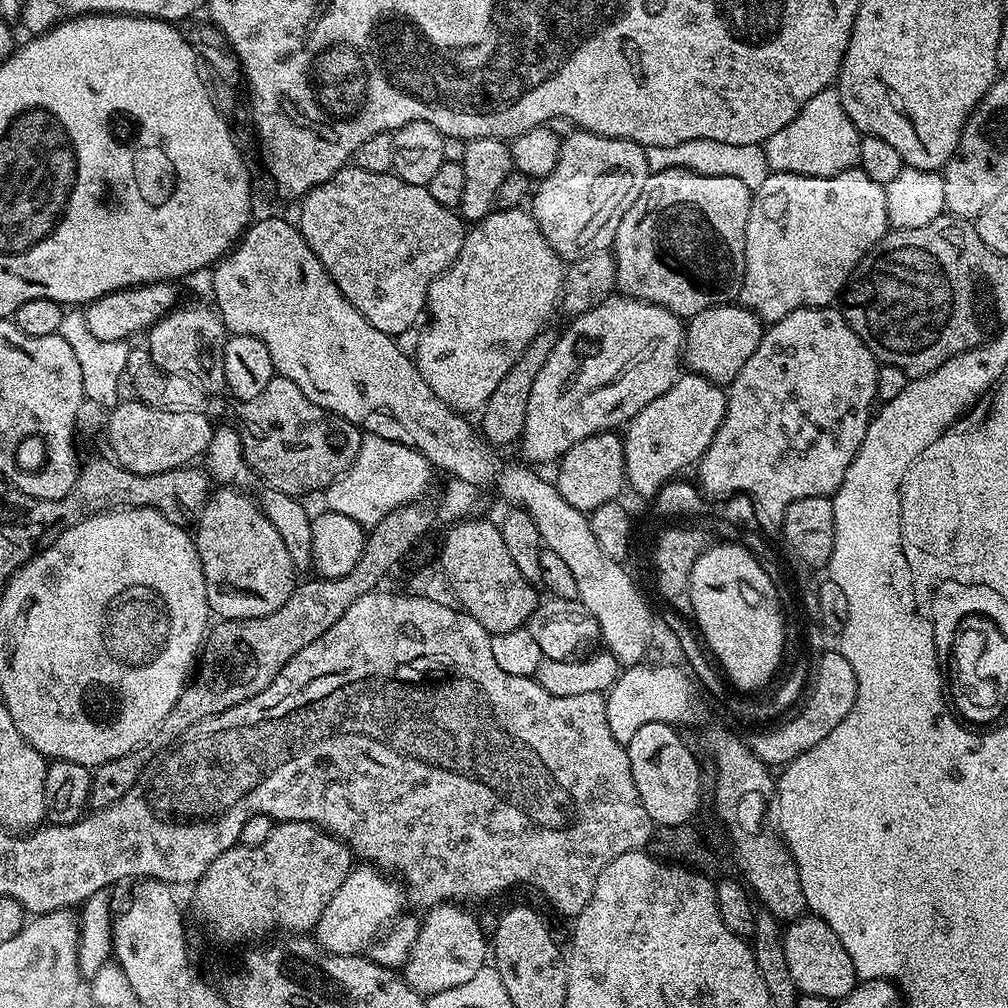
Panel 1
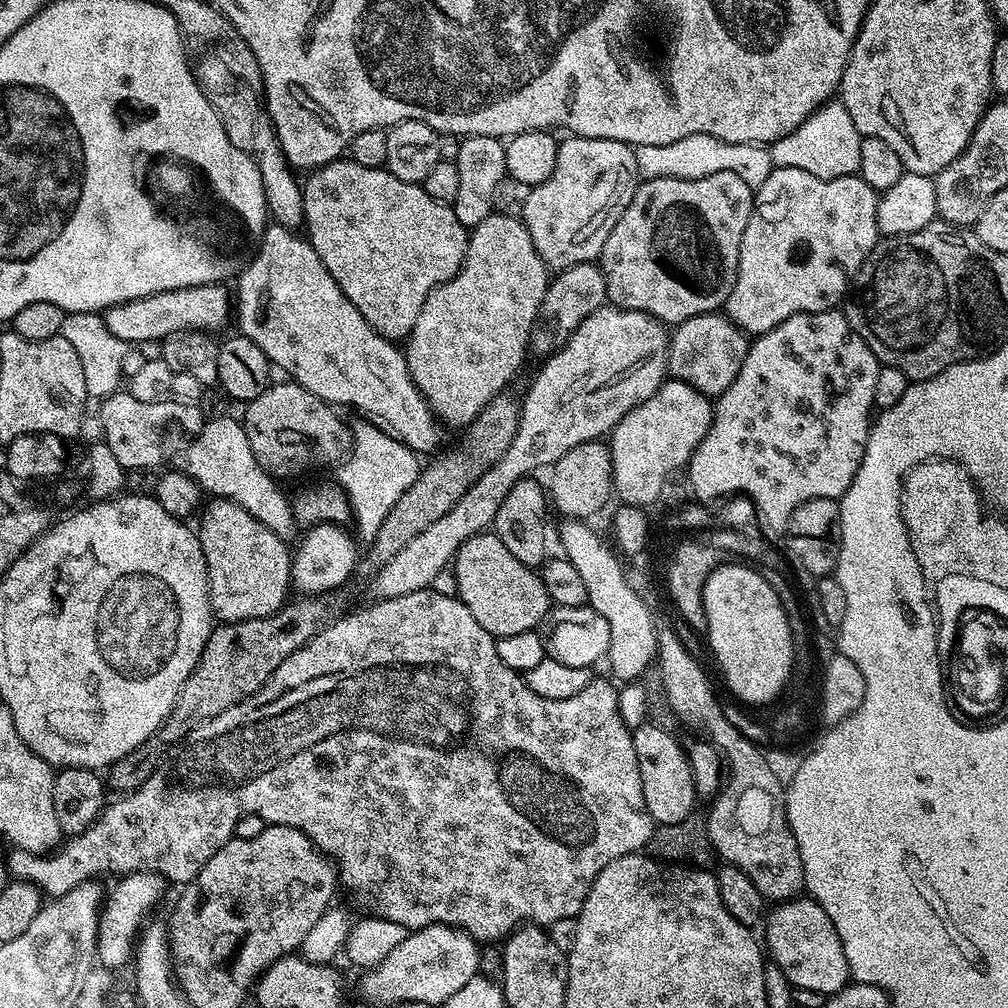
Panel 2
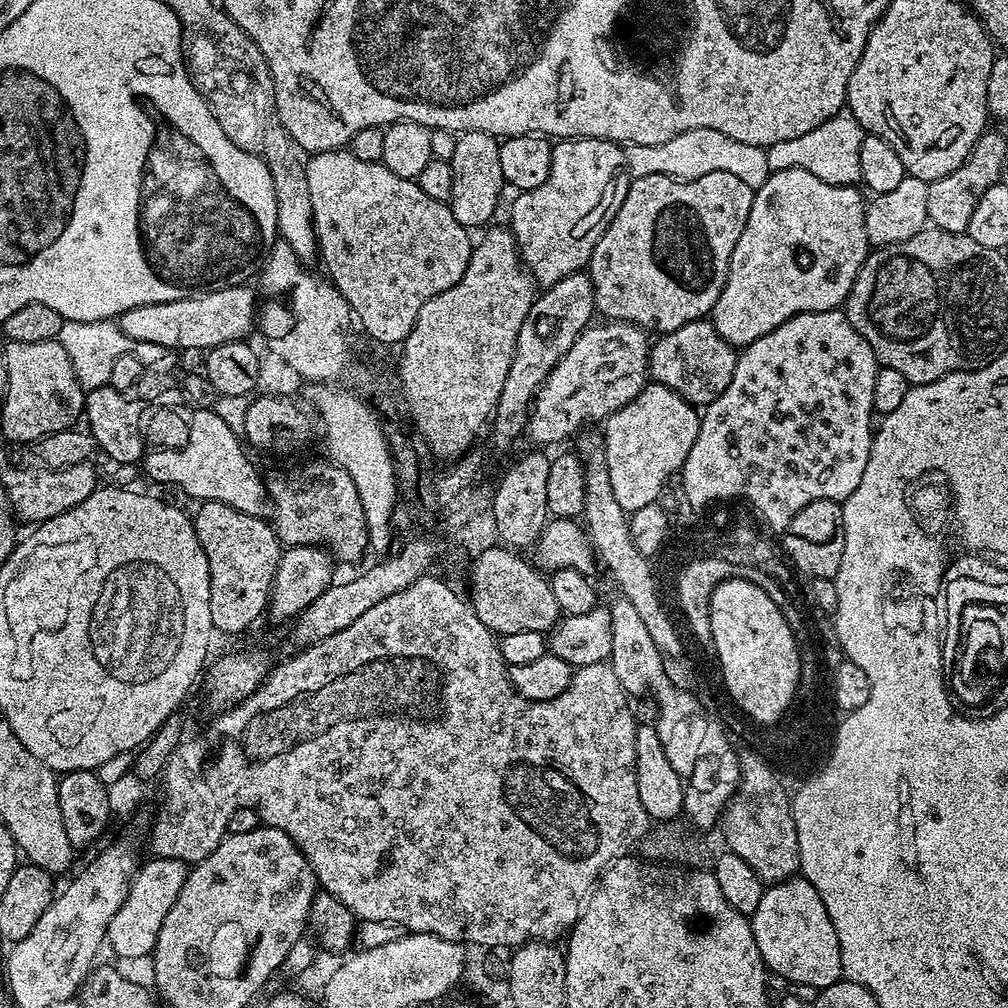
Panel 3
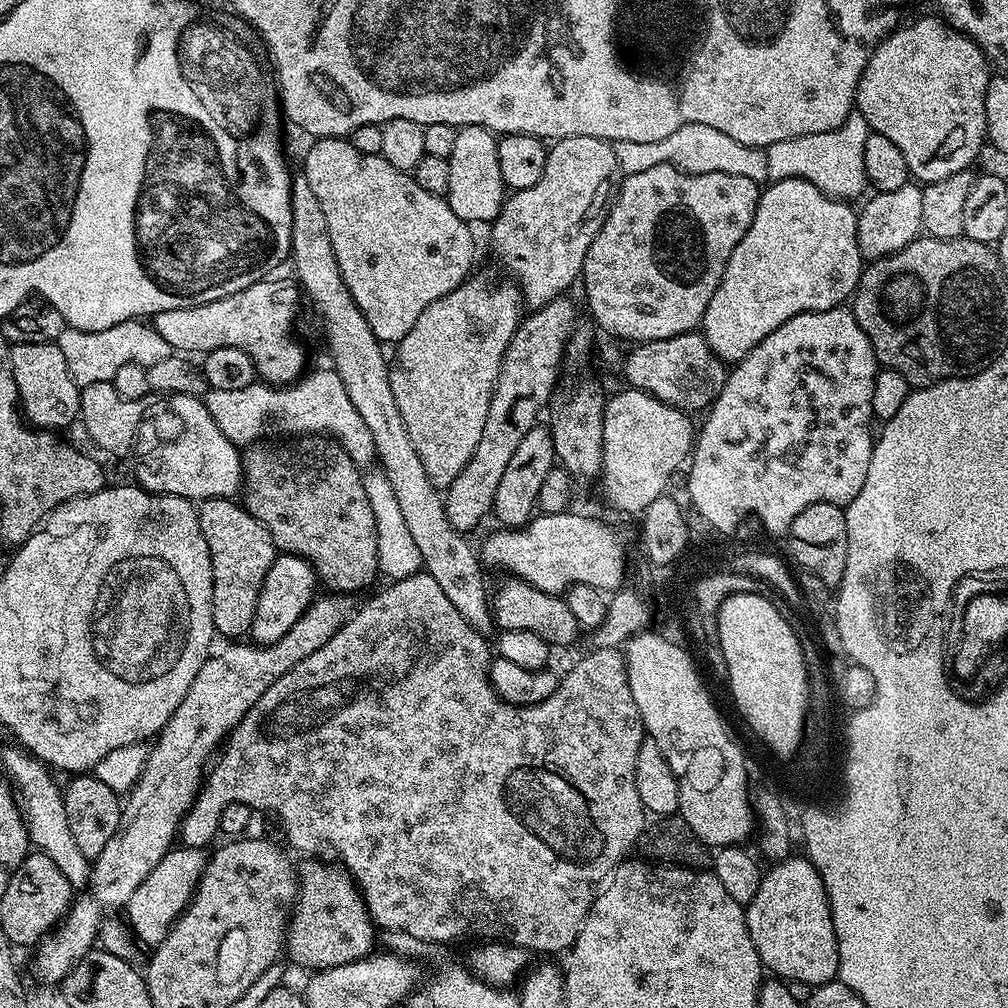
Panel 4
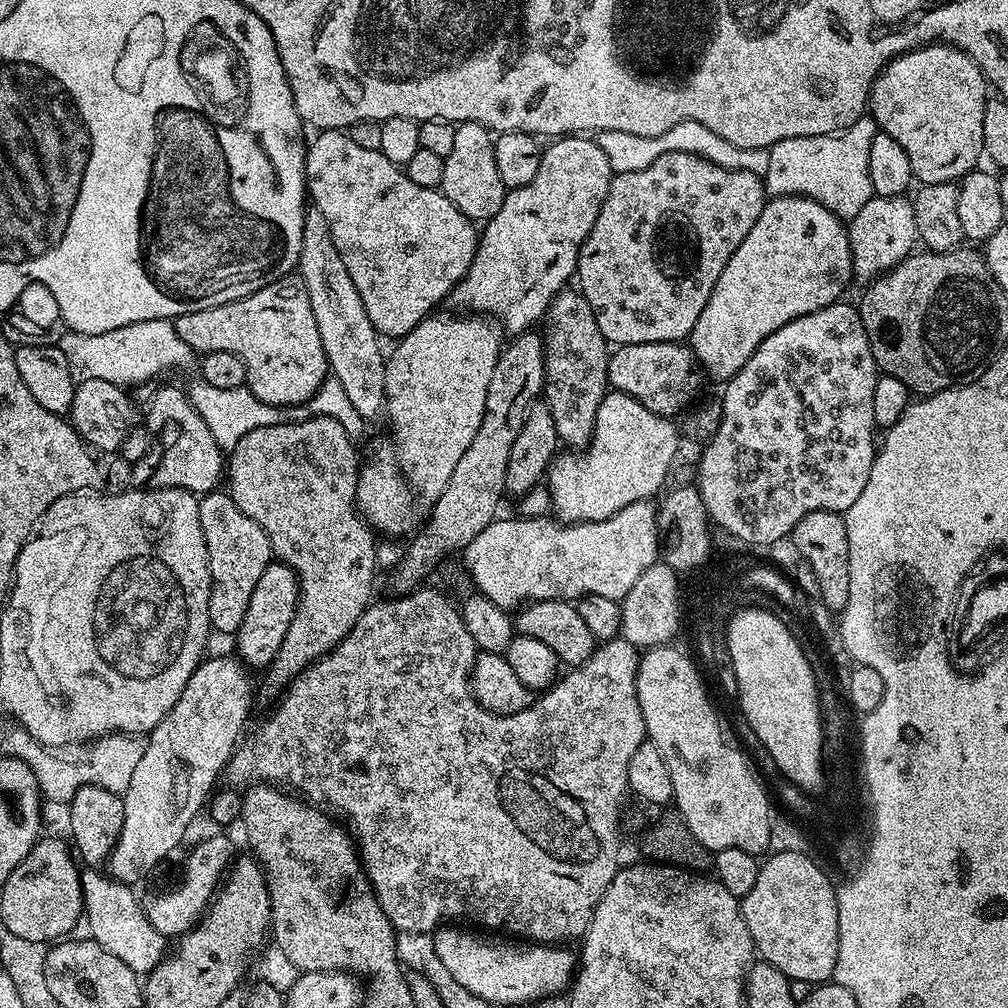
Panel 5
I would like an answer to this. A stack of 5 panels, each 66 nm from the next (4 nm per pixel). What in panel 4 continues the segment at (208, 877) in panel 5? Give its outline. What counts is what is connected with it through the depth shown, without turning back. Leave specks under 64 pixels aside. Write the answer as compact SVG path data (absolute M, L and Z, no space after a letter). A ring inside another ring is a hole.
M176 846L164 855L154 870L150 870L150 874L146 874L146 878L142 878L142 886L134 890L126 905L126 924L141 945L155 946L162 942L162 938L166 938L169 928L192 901L200 875L207 864L208 856L204 848Z

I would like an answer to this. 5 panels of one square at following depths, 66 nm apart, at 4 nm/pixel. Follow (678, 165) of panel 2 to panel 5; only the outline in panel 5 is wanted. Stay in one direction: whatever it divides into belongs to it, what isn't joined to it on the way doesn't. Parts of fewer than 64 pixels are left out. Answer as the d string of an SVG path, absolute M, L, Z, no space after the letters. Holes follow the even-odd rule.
M689 120L678 122L678 126L670 126L666 134L658 134L654 138L642 138L642 134L622 134L618 130L606 130L595 133L594 139L596 145L602 150L602 154L606 154L606 162L610 162L613 173L646 170L646 166L662 158L662 154L694 154L723 168L746 170L761 178L770 167L768 149L734 146L734 142L726 142L726 138L718 138L714 130L702 126L702 122Z

